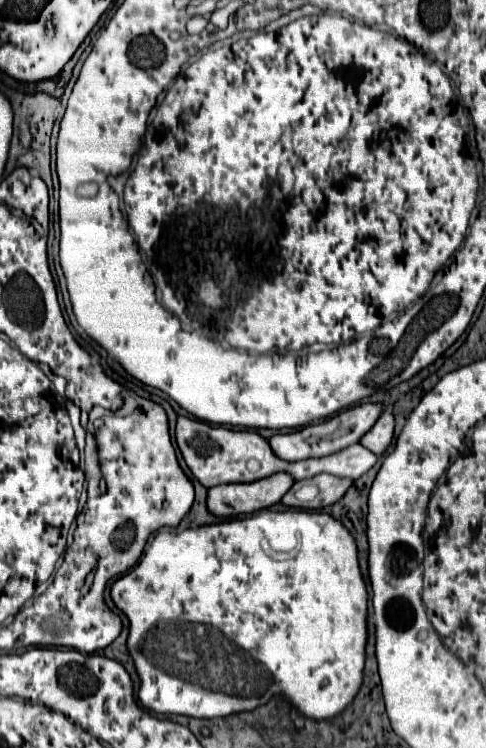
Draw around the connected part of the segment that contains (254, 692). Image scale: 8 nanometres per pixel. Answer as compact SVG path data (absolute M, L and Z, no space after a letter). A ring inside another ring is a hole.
M285 510L285 512L259 512L249 518L235 518L229 522L219 524L205 524L197 528L179 530L177 528L165 528L155 534L151 544L145 550L145 556L137 562L137 566L117 578L111 586L111 600L113 604L129 618L129 636L127 636L127 652L133 658L135 670L139 674L141 686L139 686L139 700L145 708L157 712L157 714L181 714L191 718L225 718L237 712L249 712L257 706L263 706L269 702L269 698L279 696L285 698L299 714L305 718L311 718L315 722L331 720L337 714L349 706L361 684L363 684L363 668L365 668L365 646L367 646L367 588L365 580L359 568L359 556L357 556L357 544L351 532L325 512L309 512L309 510ZM287 516L293 516L291 522L295 522L295 530L301 532L301 546L299 552L289 560L275 560L267 556L261 550L261 540L269 538L273 520L285 520Z

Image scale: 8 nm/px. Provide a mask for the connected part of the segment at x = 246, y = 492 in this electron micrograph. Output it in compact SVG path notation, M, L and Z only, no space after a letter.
M275 472L249 484L221 484L209 488L207 508L217 516L239 516L269 508L295 484L287 472Z

